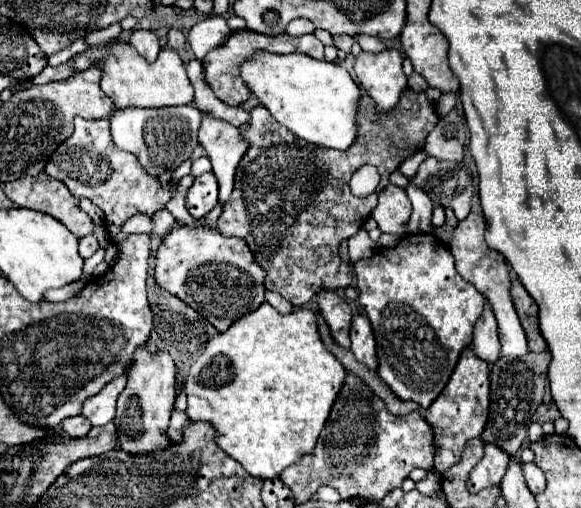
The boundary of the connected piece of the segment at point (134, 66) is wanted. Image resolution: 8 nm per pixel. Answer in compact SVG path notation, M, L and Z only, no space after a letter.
M117 41L115 49L103 63L103 79L101 89L111 97L115 109L123 107L171 107L171 105L187 105L193 101L193 85L187 79L185 65L179 59L177 51L161 49L155 63L147 63L139 57L127 41Z

